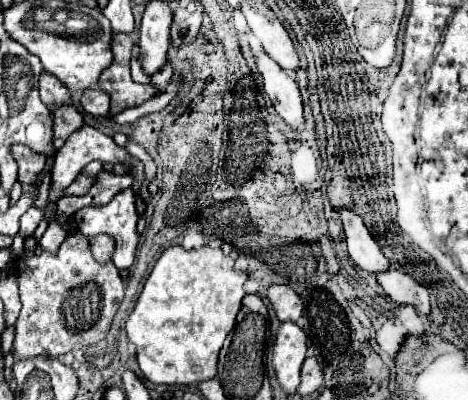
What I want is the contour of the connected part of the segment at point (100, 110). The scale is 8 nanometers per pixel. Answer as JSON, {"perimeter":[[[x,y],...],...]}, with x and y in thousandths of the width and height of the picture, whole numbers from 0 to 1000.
{"perimeter":[[[201,218],[201,223],[175,228],[171,263],[184,283],[192,283],[201,293],[222,293],[231,283],[231,268],[235,268],[235,243],[222,228]]]}

